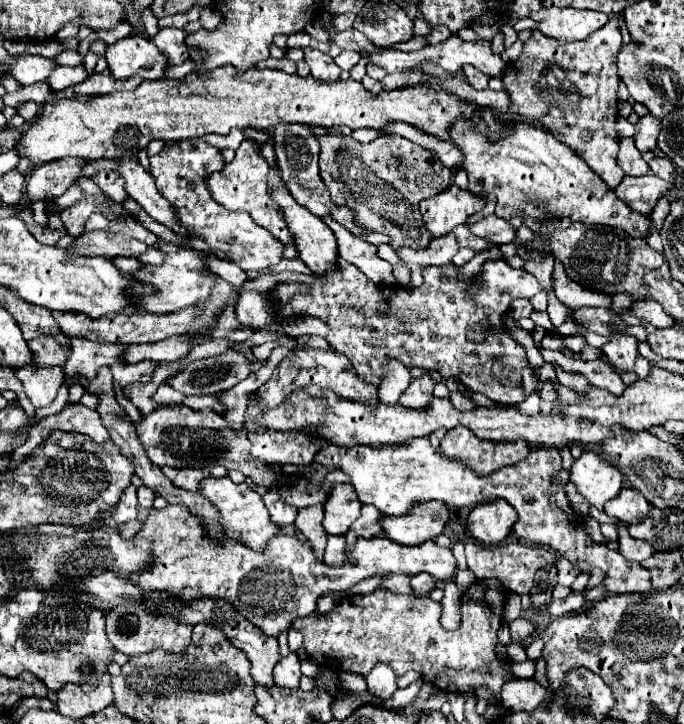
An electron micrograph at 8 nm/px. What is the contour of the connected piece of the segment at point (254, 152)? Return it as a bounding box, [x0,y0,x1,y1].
[206,142,292,244]

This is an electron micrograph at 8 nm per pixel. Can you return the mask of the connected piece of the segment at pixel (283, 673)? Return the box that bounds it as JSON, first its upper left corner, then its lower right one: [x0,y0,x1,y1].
[274,654,300,688]

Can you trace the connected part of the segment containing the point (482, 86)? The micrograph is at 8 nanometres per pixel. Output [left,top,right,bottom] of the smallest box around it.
[462,66,490,90]

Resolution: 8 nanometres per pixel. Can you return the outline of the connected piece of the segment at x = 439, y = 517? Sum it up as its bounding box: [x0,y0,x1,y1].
[382,502,448,546]

